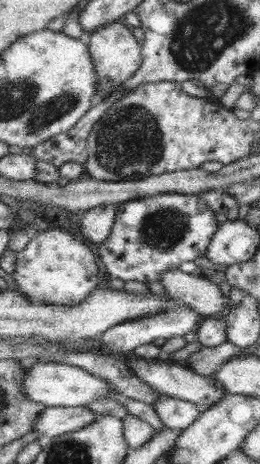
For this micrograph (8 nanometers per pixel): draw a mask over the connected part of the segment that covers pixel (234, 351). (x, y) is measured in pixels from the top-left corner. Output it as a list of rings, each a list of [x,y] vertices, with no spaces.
[[[230,341],[213,347],[202,347],[198,352],[188,356],[188,367],[200,375],[212,375],[229,358],[241,354],[241,349]]]

